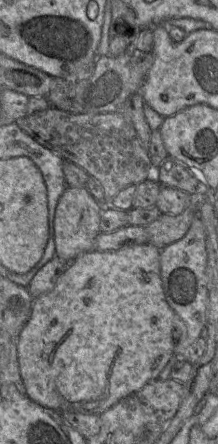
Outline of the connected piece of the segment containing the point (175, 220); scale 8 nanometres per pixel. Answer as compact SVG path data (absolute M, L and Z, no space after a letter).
M192 203L190 207L185 209L179 215L170 215L161 213L156 220L149 223L148 225L137 225L137 226L145 226L148 233L148 242L153 244L157 248L162 249L165 246L181 239L188 232L193 217L195 215L195 211L197 211L197 206L194 206Z

